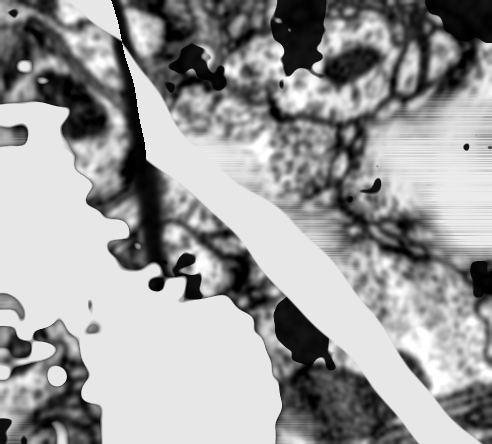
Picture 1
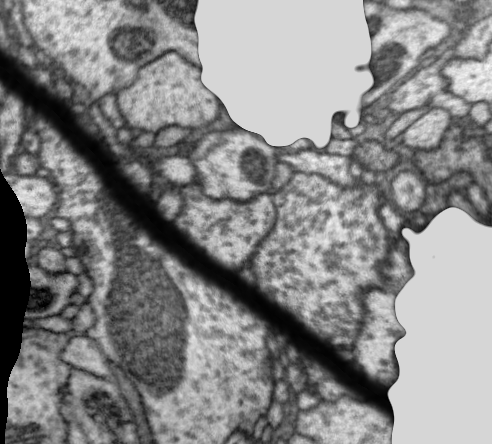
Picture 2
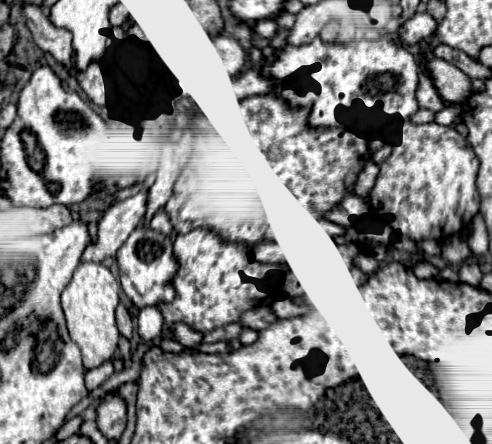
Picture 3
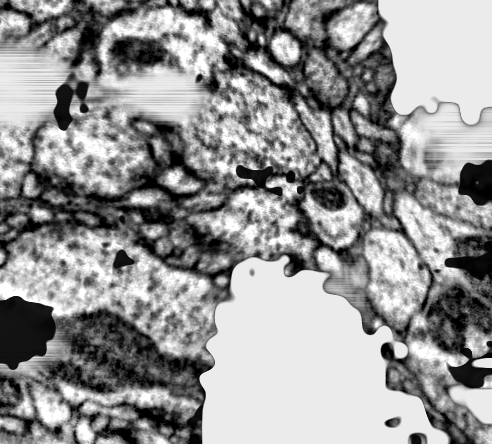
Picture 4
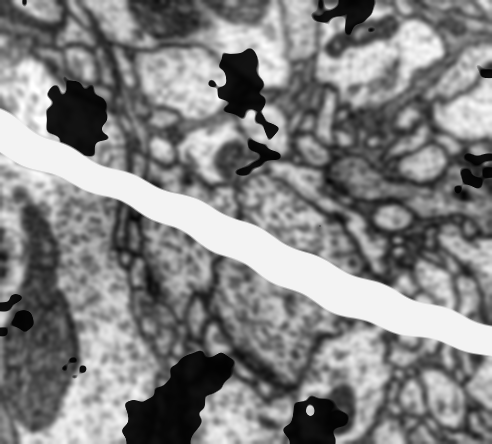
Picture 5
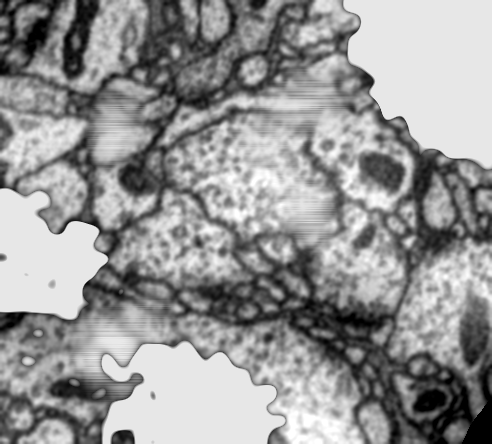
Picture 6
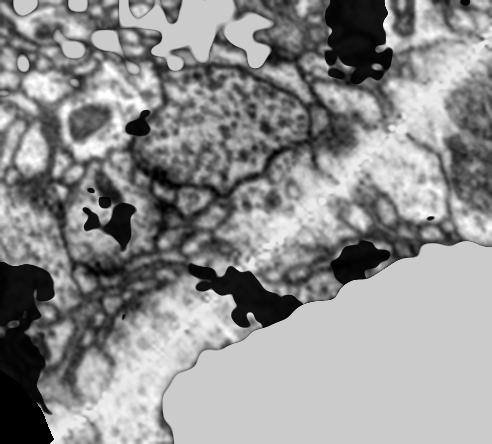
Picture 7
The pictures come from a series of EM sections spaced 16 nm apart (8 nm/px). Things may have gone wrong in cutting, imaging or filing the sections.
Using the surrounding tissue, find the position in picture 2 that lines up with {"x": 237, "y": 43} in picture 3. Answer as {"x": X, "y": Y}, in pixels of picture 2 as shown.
{"x": 422, "y": 201}

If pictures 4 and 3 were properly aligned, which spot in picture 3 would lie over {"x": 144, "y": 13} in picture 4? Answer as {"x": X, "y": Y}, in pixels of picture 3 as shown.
{"x": 381, "y": 47}

